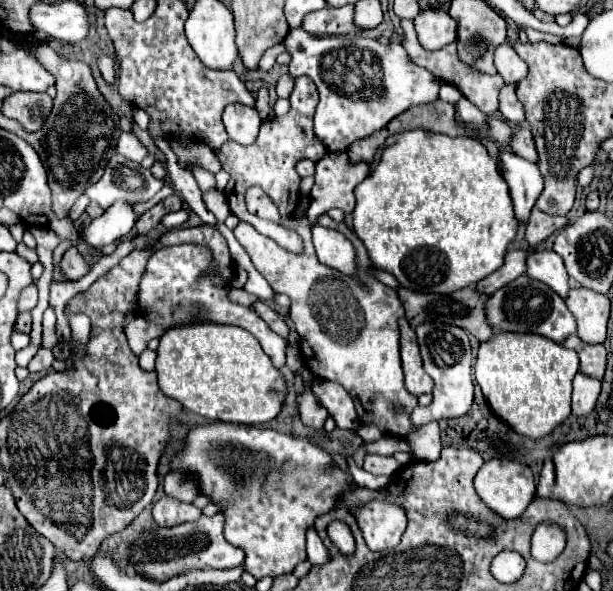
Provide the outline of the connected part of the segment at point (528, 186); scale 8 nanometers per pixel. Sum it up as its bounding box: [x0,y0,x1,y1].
[499,153,543,223]

